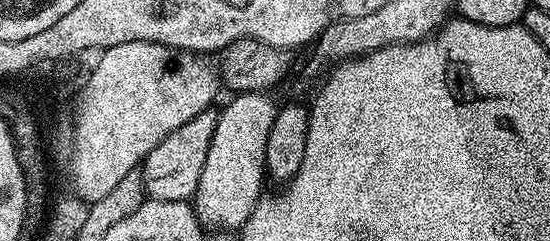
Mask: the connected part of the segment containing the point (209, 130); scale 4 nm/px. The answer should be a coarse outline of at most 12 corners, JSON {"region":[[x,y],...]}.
{"region":[[202,111],[141,164],[144,192],[194,196],[217,115]]}

